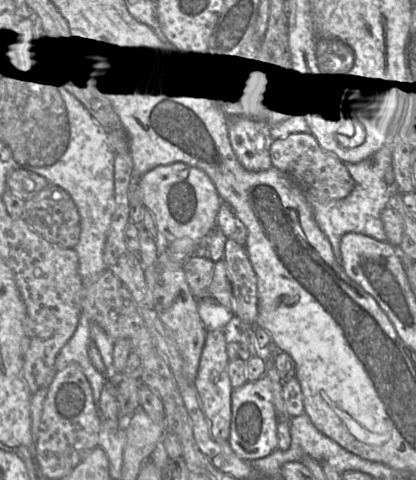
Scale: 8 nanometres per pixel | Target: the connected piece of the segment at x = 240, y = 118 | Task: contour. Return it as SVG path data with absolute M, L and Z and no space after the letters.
M227 112L228 134L233 151L248 170L272 167L269 148L274 139L271 125L275 121L256 120L252 115Z

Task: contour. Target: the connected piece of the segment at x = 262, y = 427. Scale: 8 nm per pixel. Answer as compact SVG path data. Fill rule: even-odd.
M267 375L233 388L231 395L231 424L228 444L241 459L253 461L278 449L277 412L273 404L272 383Z

